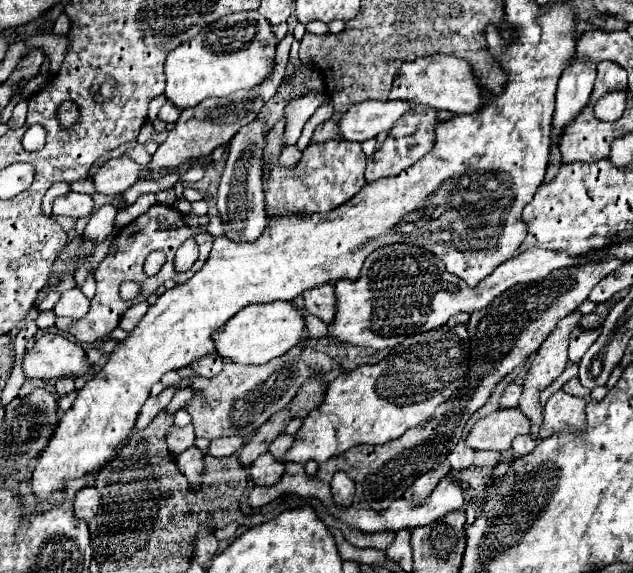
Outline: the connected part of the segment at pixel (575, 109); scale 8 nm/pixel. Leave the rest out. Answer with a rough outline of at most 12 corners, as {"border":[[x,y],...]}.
{"border":[[574,61],[560,77],[552,131],[560,135],[590,99],[596,65]]}

